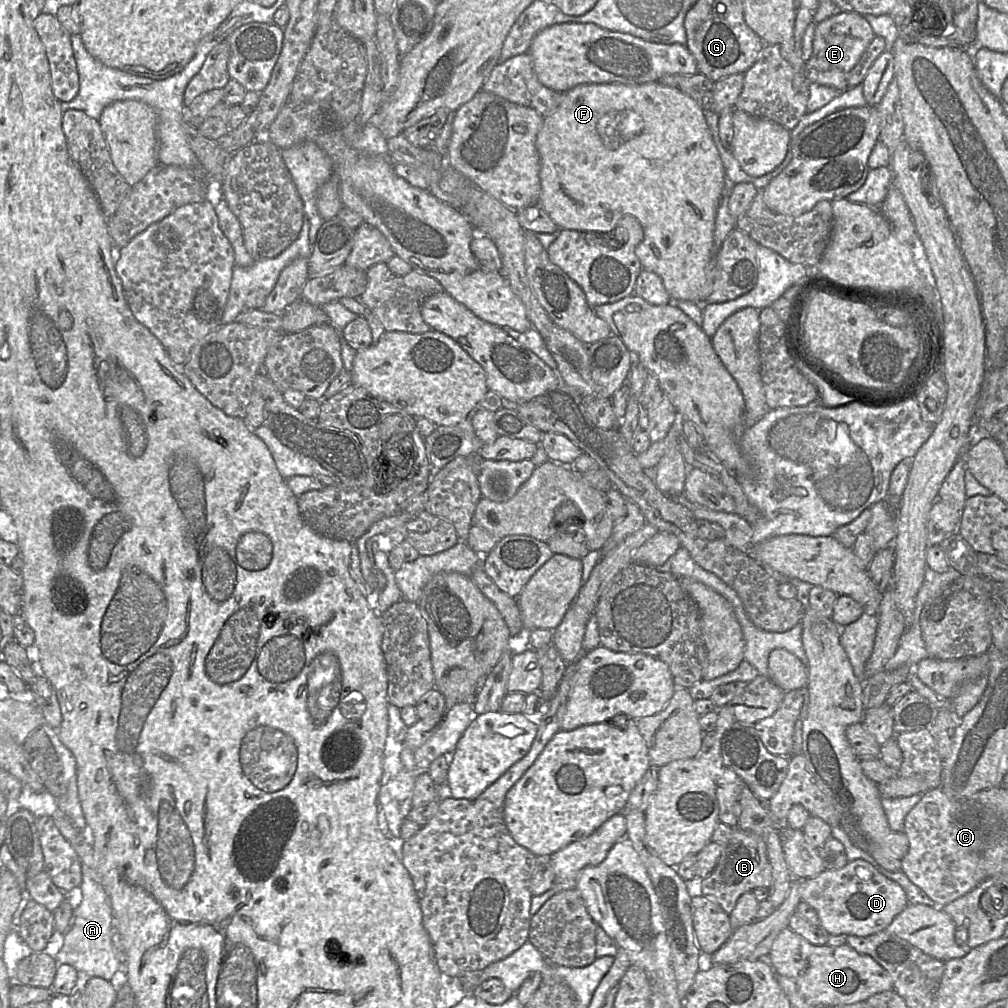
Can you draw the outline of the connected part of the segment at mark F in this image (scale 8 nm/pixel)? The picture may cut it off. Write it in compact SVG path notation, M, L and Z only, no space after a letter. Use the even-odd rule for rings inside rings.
M659 81L641 85L625 85L621 83L580 84L560 93L560 101L556 108L543 119L537 134L536 148L540 157L540 195L538 205L542 207L552 220L563 230L576 230L597 234L613 234L618 222L626 215L634 216L640 222L644 238L636 246L635 254L644 270L656 273L661 277L665 289L672 301L687 300L705 304L712 291L713 234L717 210L727 182L724 166L717 147L708 128L703 109L690 96L680 90L665 86Z

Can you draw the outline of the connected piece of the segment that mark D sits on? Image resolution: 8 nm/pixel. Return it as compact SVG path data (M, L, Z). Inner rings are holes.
M861 859L800 881L800 897L816 910L820 926L829 935L868 936L883 931L909 904L905 891L898 883Z

